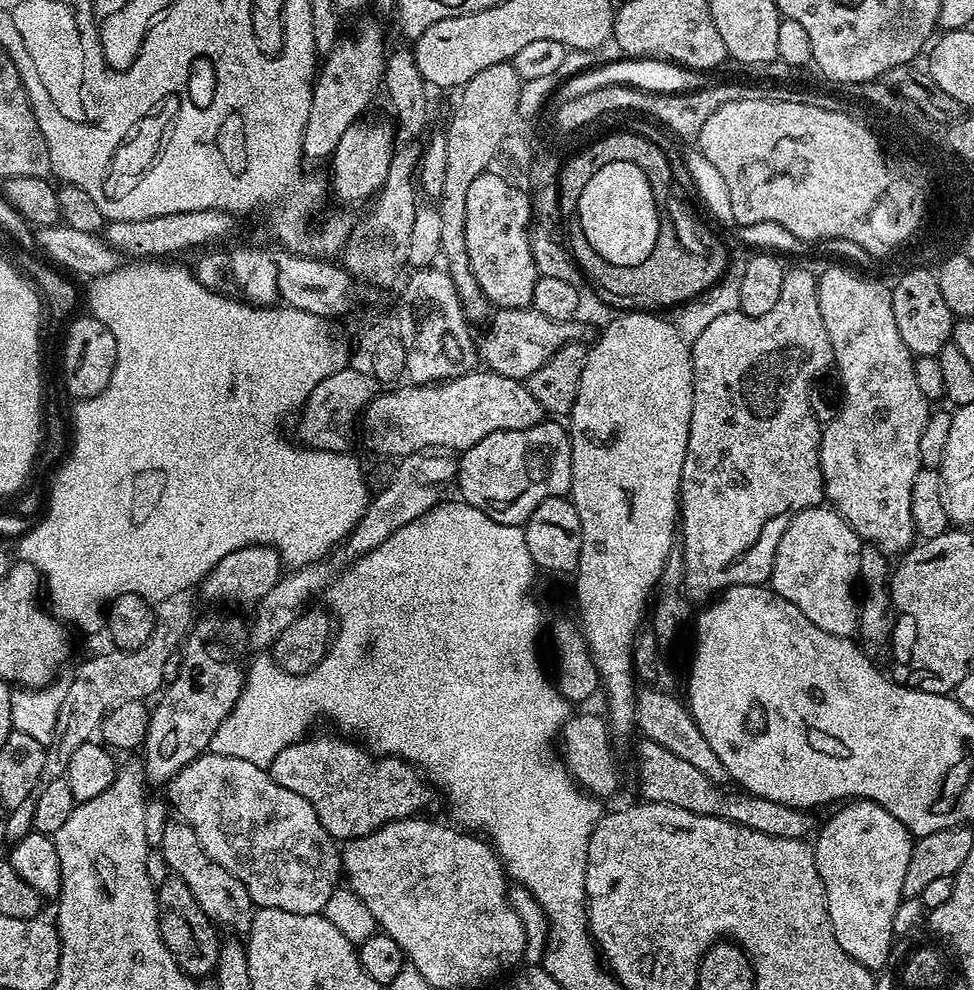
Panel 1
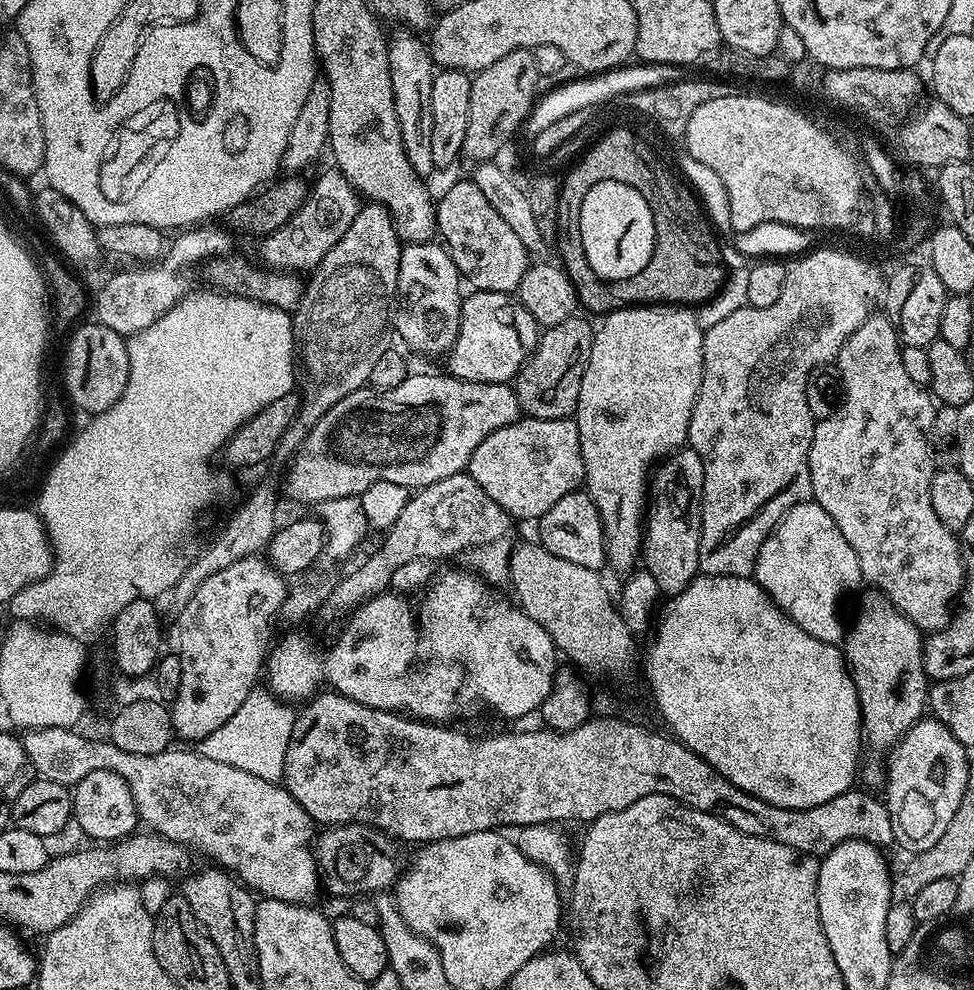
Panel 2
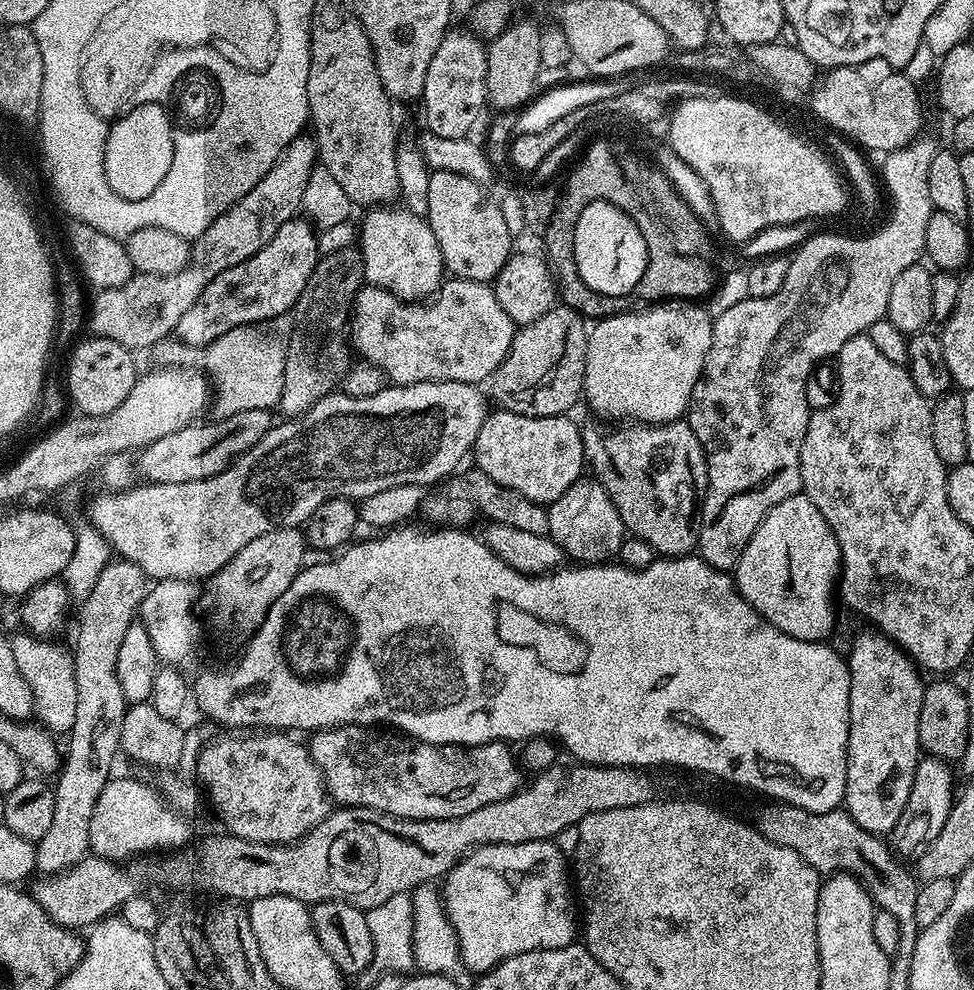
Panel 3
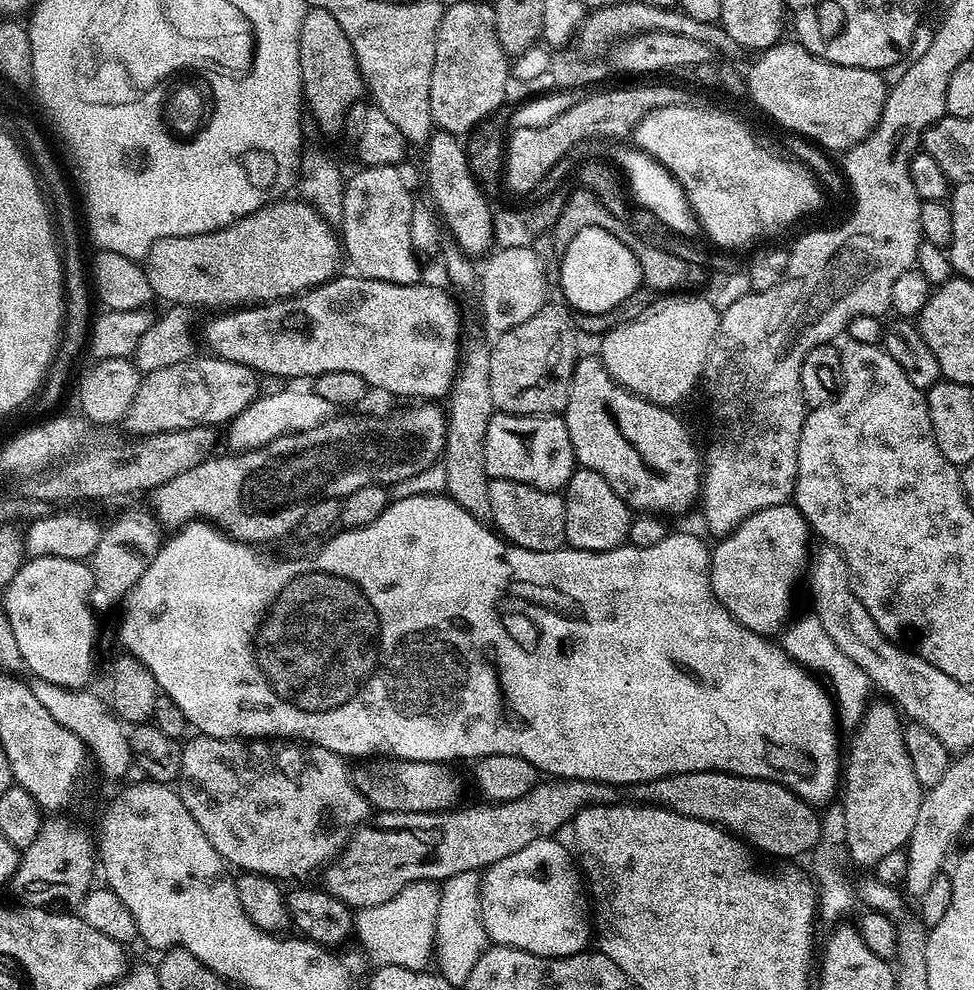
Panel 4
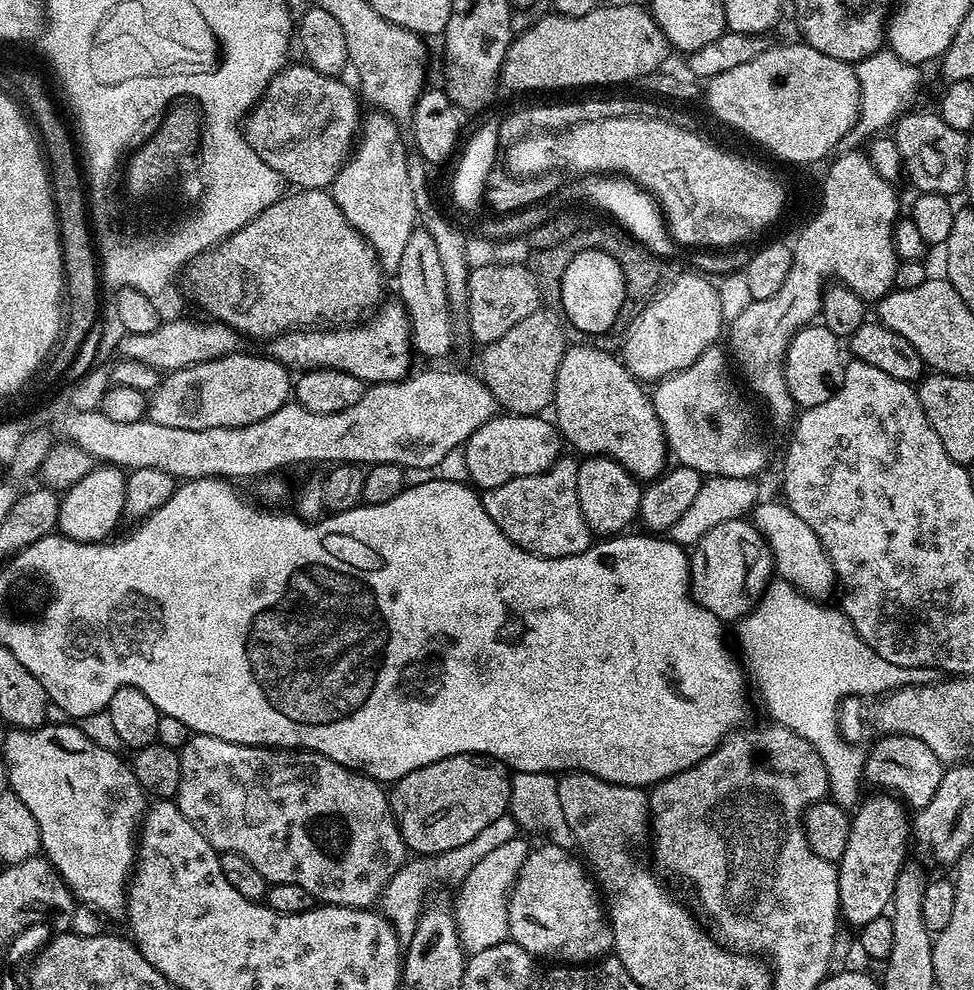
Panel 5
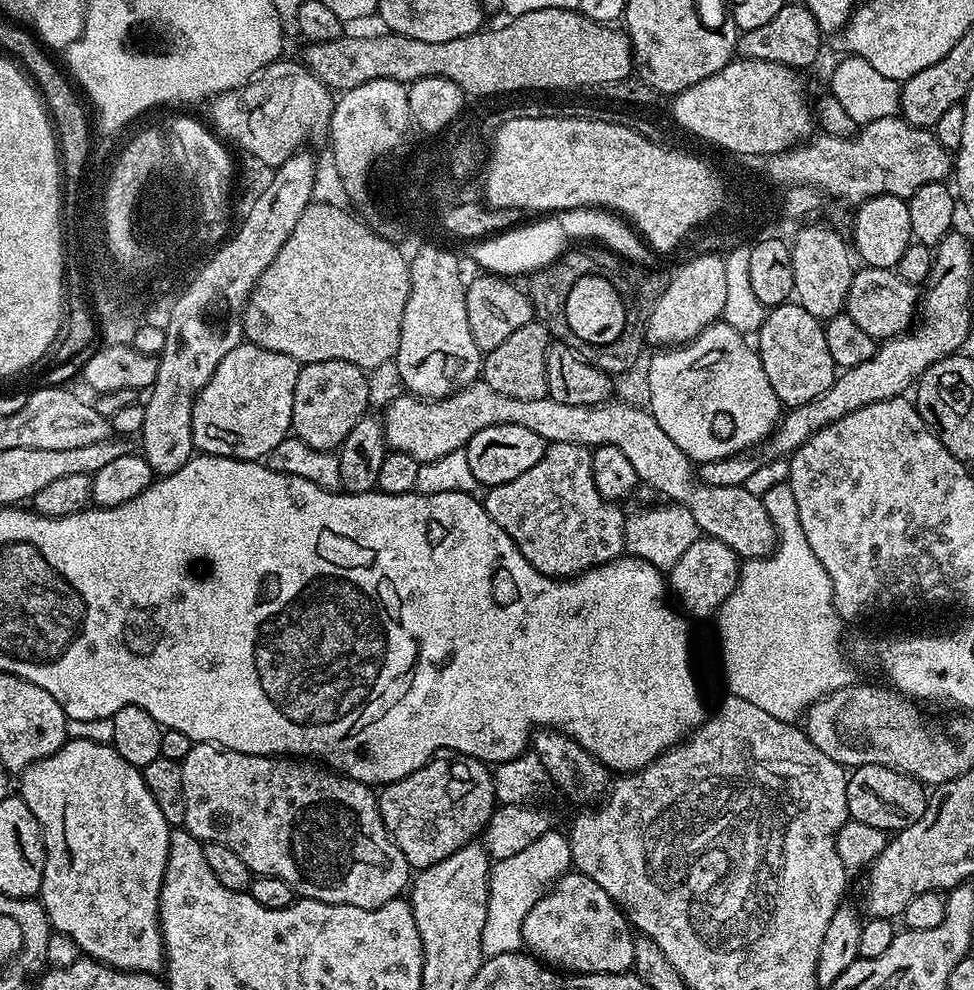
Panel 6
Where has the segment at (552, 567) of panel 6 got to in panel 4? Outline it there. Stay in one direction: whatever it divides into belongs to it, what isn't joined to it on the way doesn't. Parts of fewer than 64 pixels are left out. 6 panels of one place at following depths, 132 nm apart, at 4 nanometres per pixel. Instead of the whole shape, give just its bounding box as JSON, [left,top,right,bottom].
[489,480,566,552]

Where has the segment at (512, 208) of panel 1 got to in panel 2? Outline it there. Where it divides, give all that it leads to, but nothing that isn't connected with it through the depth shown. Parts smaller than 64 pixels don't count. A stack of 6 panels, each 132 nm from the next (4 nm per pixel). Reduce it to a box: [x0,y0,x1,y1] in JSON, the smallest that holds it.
[436,178,530,294]

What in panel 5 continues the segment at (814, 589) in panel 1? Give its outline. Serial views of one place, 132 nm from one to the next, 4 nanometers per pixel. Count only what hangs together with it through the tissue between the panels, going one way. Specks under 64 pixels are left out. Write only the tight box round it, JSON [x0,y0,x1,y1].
[688,518,774,622]

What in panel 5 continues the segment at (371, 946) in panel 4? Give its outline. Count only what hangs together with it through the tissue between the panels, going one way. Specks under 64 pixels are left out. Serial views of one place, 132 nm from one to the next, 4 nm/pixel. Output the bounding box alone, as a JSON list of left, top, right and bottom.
[378,818,518,942]

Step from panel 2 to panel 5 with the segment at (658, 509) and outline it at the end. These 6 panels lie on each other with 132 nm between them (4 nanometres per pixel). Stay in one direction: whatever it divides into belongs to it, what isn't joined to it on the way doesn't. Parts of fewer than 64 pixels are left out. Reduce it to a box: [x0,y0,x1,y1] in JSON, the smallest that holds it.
[554,344,670,481]

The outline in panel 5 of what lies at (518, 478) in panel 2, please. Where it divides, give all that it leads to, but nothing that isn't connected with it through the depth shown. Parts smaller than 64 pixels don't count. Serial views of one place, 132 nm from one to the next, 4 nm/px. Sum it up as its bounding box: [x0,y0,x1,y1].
[462,414,562,490]

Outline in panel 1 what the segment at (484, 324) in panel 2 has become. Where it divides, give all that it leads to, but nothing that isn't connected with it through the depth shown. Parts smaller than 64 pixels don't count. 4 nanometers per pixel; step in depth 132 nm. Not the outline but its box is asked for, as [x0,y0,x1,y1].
[478,306,584,382]

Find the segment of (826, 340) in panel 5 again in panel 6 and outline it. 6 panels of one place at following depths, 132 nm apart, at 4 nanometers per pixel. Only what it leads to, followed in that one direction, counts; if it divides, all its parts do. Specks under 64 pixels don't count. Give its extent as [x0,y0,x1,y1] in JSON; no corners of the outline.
[758,302,838,409]

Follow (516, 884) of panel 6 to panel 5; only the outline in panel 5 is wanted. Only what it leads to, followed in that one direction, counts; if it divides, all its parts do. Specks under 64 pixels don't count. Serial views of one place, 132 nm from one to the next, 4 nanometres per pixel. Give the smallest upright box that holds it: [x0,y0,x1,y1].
[456,835,530,953]

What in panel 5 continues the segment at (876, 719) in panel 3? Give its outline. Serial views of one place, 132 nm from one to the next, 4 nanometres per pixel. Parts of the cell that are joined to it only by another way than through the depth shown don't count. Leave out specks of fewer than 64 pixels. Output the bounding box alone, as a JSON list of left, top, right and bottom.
[836,794,910,930]

